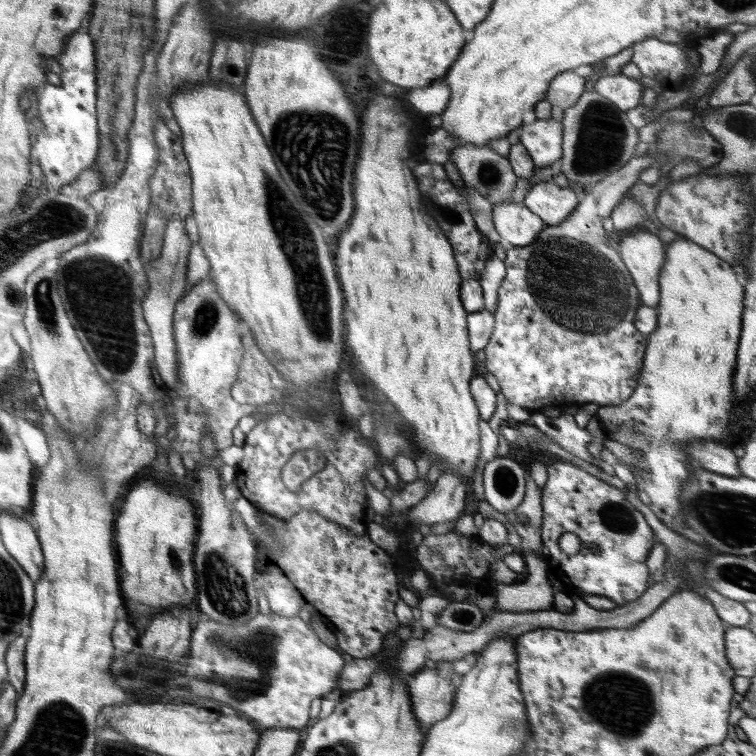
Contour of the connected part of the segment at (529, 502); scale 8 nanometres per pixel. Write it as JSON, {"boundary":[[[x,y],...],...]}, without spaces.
{"boundary":[[[525,474],[525,497],[516,510],[506,513],[510,524],[518,532],[522,541],[520,548],[525,552],[537,552],[538,556],[546,558],[542,553],[541,524],[543,519],[542,491],[532,480],[531,474]]]}

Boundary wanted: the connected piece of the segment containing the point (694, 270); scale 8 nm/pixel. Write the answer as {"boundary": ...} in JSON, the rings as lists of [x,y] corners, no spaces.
{"boundary":[[[680,237],[675,239],[665,247],[666,258],[663,262],[659,274],[660,286],[660,302],[656,307],[658,326],[652,334],[648,335],[648,342],[646,346],[643,367],[639,374],[639,379],[636,388],[632,391],[628,401],[619,404],[618,406],[602,407],[600,406],[596,412],[596,416],[601,422],[607,423],[610,427],[615,426],[615,433],[610,435],[614,440],[621,442],[625,447],[638,451],[639,454],[644,454],[643,462],[647,464],[647,468],[637,470],[633,468],[633,464],[628,466],[630,468],[637,484],[637,493],[646,506],[670,529],[670,528],[687,528],[685,520],[683,520],[683,506],[681,505],[681,488],[685,486],[685,482],[696,472],[701,469],[692,464],[689,459],[689,454],[685,452],[684,444],[692,443],[696,438],[706,438],[706,441],[718,442],[718,440],[726,440],[728,436],[735,435],[730,432],[736,432],[735,427],[731,424],[731,412],[733,408],[733,376],[736,368],[738,341],[741,337],[742,329],[742,311],[744,311],[744,285],[739,280],[733,266],[712,254],[706,247],[696,244],[693,240],[687,237]]]}

